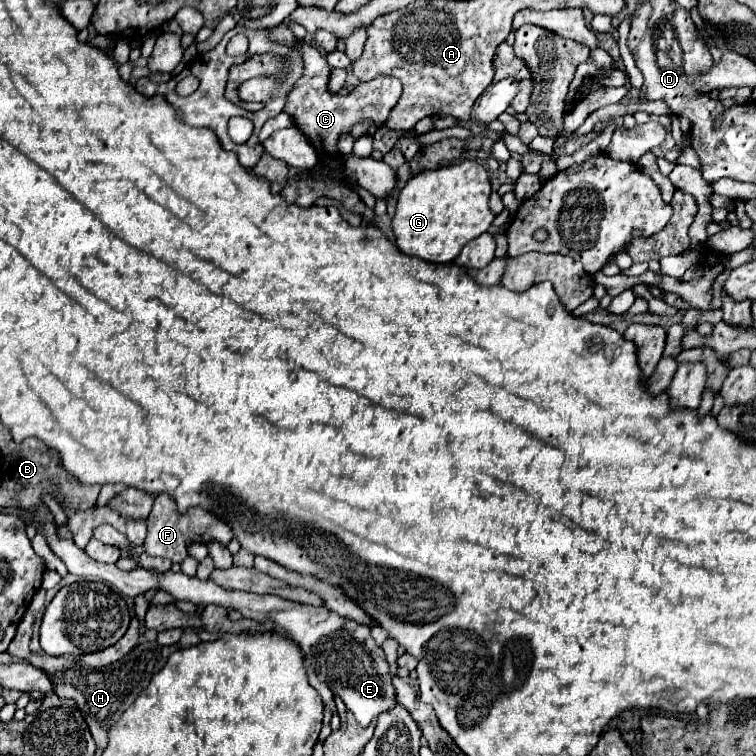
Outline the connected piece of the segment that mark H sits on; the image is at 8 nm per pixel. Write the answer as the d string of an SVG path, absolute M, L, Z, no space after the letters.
M141 642L139 646L135 646L135 650L131 650L131 654L127 654L119 662L113 662L111 666L99 668L99 670L79 666L73 656L49 656L49 654L35 656L35 654L31 654L29 662L33 666L45 670L51 676L51 680L55 684L55 694L59 694L61 698L73 698L77 702L77 706L83 712L83 718L93 734L97 748L103 750L107 746L111 726L115 726L115 722L119 722L123 710L127 710L135 702L135 698L141 692L141 684L149 684L151 676L157 674L167 664L169 654L175 650L177 650L175 646L159 646L157 642Z

